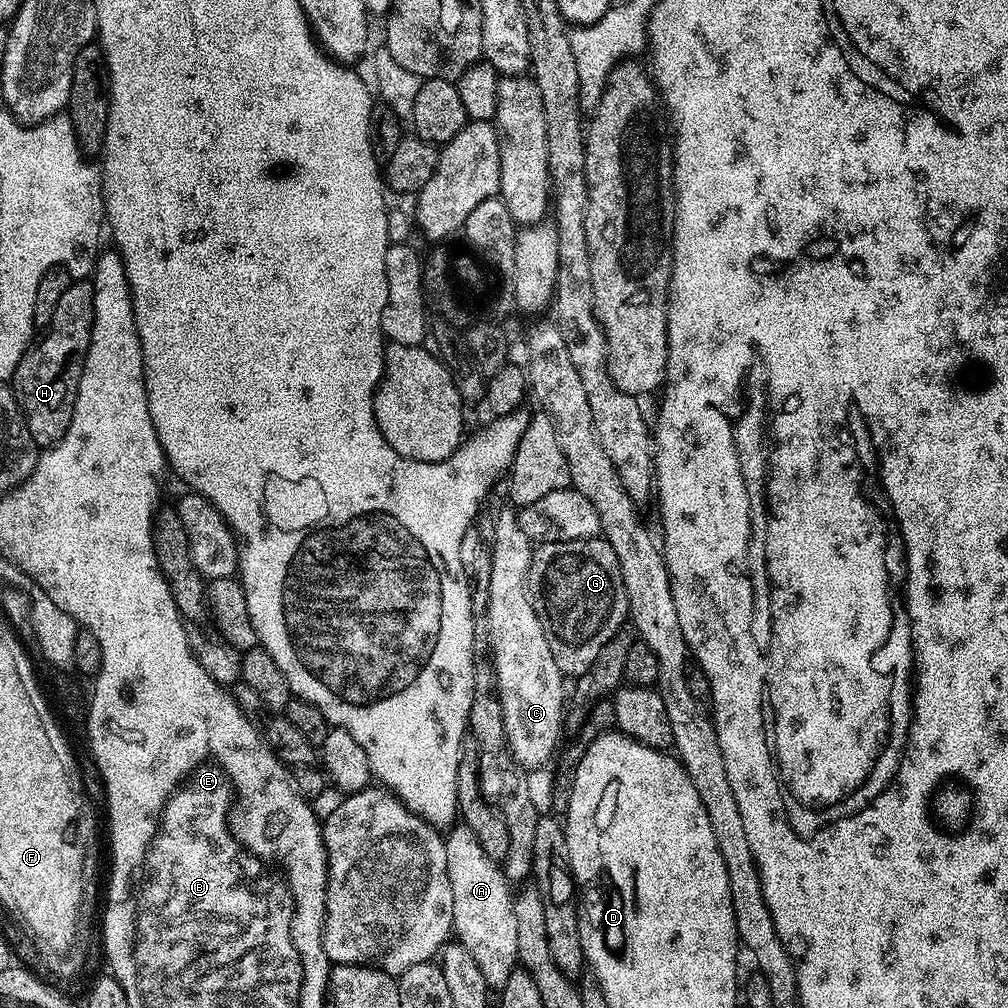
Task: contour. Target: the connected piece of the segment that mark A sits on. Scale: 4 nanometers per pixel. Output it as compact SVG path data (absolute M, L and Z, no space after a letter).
M463 822L447 829L444 845L446 870L454 896L452 931L455 939L466 946L489 989L499 990L518 962L518 922L512 909L514 892L511 887L508 889L510 880L503 867L491 860L482 846L478 846L474 834Z

